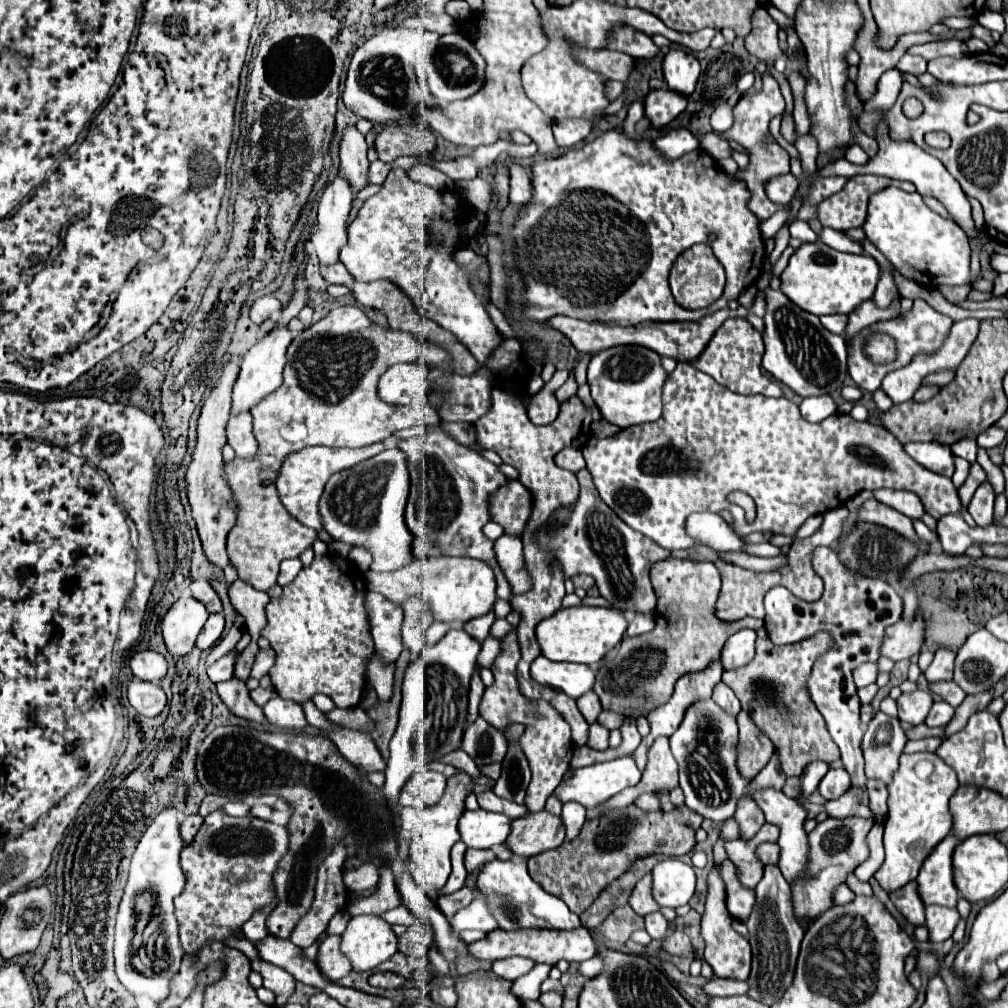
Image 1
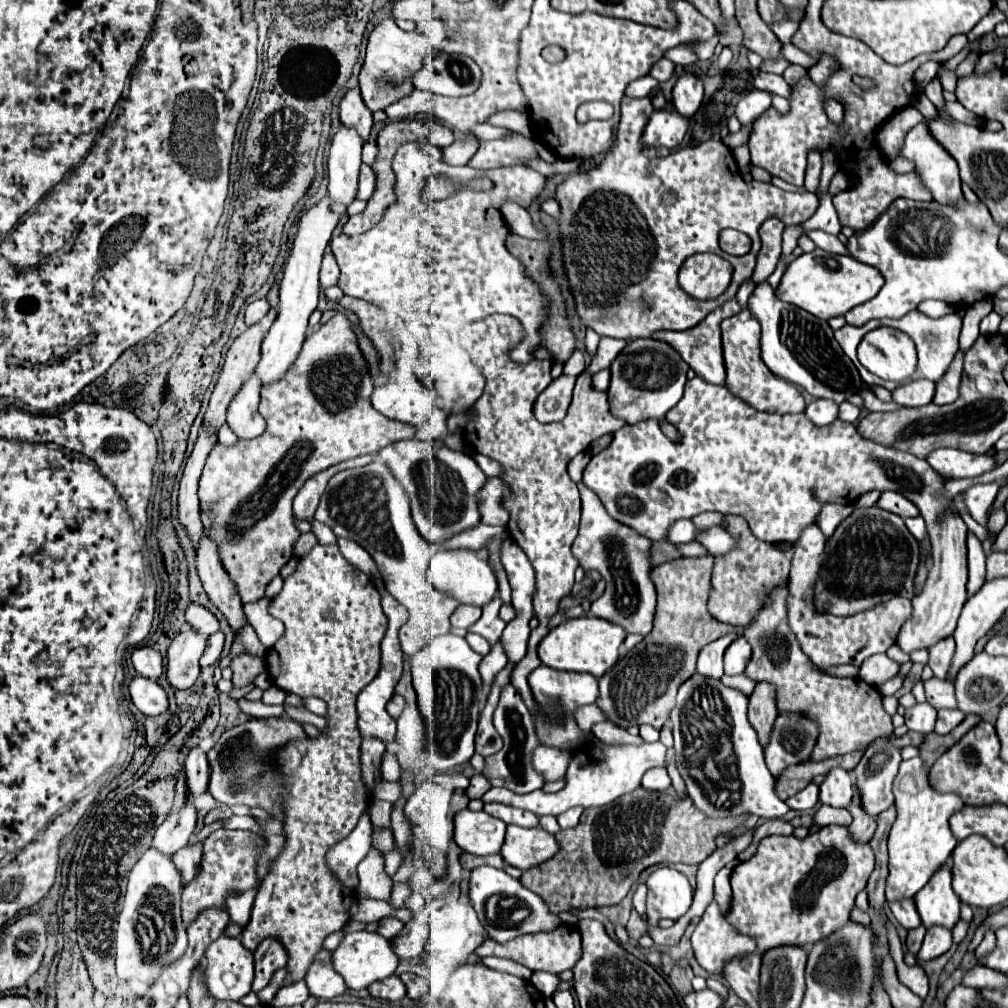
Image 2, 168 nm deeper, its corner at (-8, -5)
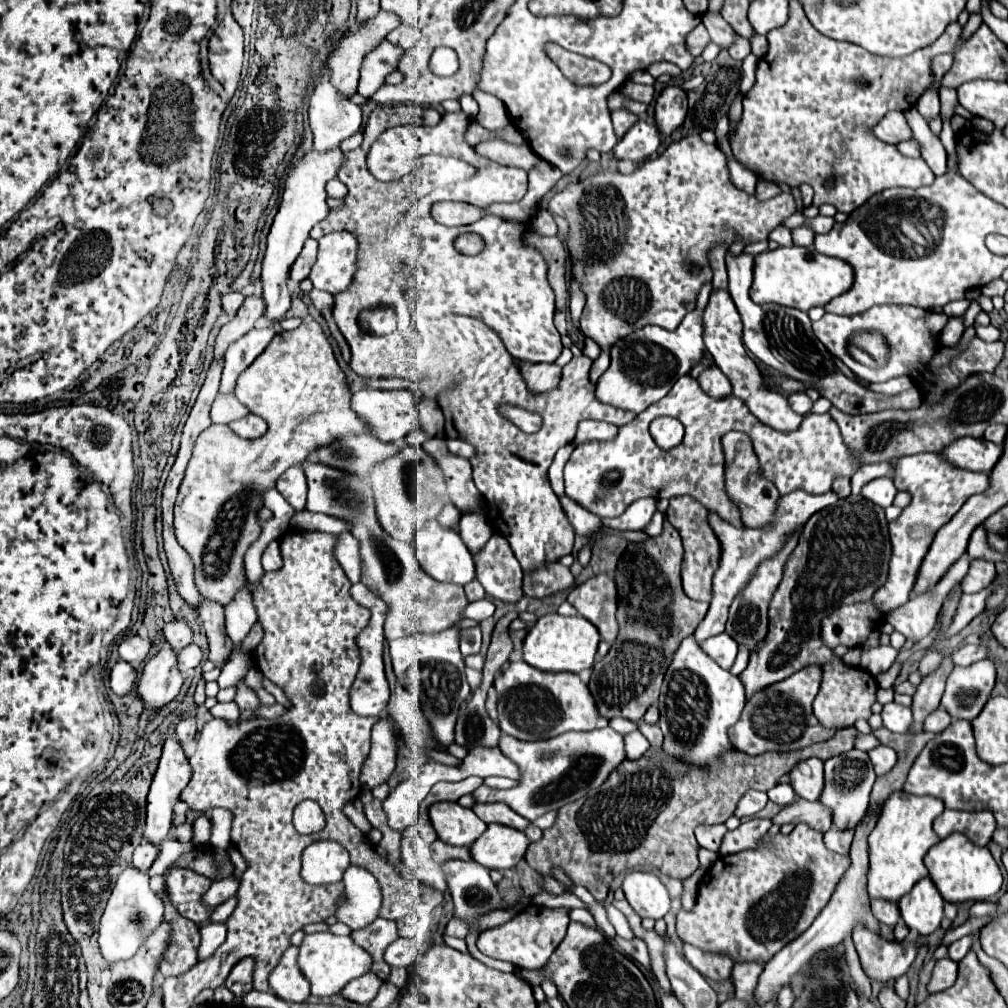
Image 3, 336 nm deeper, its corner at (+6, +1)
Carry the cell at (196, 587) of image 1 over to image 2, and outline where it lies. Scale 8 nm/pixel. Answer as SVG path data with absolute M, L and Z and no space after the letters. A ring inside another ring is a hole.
M191 602L191 604L187 606L185 618L187 618L187 622L189 622L193 628L199 628L205 636L211 636L211 634L215 634L215 632L219 630L219 620L217 620L217 616L215 616L211 610L207 610L205 606L197 604L197 602Z

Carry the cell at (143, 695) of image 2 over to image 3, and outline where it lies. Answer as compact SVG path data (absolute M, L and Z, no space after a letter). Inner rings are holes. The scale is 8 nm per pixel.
M125 660L117 662L113 668L111 668L111 690L117 694L117 696L125 696L127 692L133 690L135 686L135 668L129 666Z

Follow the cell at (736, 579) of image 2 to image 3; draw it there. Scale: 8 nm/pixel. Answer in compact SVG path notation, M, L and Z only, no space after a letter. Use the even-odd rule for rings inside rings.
M681 496L681 498L671 498L669 500L669 508L667 508L667 520L677 528L677 532L683 538L683 548L685 548L685 556L683 556L683 564L681 564L681 578L683 578L683 590L689 598L693 600L703 600L703 602L711 602L711 578L713 572L719 566L719 542L717 536L713 534L707 516L705 516L705 508L701 506L701 502L689 498L689 496Z

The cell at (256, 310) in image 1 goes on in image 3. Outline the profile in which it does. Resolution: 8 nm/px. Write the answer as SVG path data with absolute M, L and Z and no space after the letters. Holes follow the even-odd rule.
M227 292L227 294L221 298L221 306L223 306L225 314L233 316L233 314L237 314L237 310L239 310L239 306L241 306L243 300L245 300L245 296L243 296L241 292Z

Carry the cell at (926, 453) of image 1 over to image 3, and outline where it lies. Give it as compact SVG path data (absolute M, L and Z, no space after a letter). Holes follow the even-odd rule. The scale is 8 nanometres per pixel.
M959 438L941 452L953 466L973 470L973 472L991 472L1003 454L1003 446L993 444L985 438Z

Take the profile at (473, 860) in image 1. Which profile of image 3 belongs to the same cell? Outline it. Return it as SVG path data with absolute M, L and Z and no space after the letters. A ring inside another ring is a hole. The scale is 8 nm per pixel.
M435 840L431 844L431 850L433 850L433 860L437 864L443 864L445 860L451 860L451 858L459 858L459 860L469 860L471 854L469 854L469 848L457 848L457 846L449 846L441 840Z

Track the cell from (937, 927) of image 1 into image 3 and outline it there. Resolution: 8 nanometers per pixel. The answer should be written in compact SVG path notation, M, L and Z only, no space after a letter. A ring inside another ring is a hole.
M861 926L853 932L853 944L857 948L861 968L875 982L893 982L895 978L903 976L911 962L919 952L919 938L907 938L901 942L903 954L895 954L895 942L887 942L869 930L861 930Z

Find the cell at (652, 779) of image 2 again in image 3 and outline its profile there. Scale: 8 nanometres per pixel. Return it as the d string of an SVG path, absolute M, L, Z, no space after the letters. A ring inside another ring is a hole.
M639 730L625 734L625 754L627 754L627 758L635 760L635 758L643 756L645 750L649 750L649 742Z

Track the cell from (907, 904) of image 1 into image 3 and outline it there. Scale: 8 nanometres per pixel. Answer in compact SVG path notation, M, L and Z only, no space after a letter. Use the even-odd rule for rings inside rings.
M871 900L871 910L873 910L873 916L879 920L879 922L883 922L883 924L887 924L887 926L895 926L897 922L899 922L899 908L897 908L897 904L893 904L893 902L885 902L885 900Z

